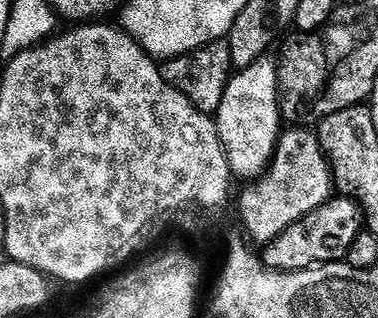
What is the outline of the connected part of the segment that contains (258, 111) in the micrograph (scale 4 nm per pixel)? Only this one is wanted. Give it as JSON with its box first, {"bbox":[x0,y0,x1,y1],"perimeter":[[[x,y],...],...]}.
{"bbox":[213,54,284,182],"perimeter":[[[268,54],[253,62],[253,66],[238,69],[225,86],[221,106],[213,114],[232,173],[243,182],[254,182],[267,171],[284,127],[279,117],[279,64],[273,56]]]}

